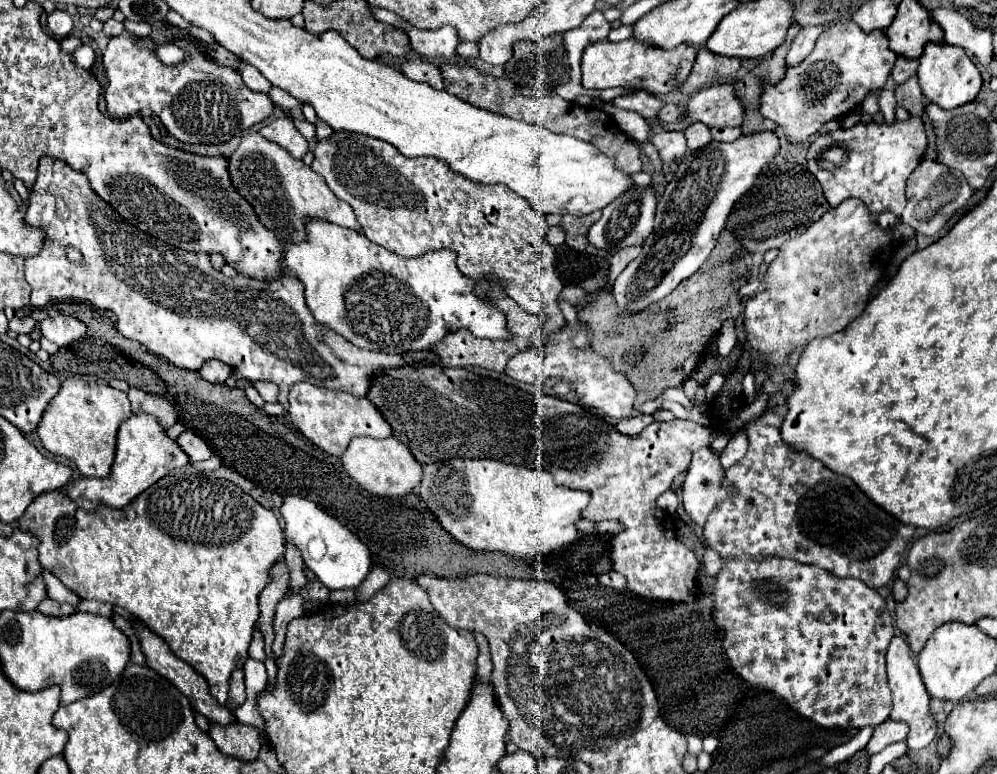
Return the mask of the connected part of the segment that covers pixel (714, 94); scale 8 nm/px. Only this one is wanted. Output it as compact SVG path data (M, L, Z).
M715 82L689 100L681 118L705 126L741 126L745 104L735 94L735 82Z

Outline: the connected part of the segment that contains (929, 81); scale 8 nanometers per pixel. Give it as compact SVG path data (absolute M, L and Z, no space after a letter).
M945 42L941 44L927 44L921 58L919 58L919 84L923 94L929 98L929 102L951 110L961 104L973 102L981 90L981 74L977 66L971 62L971 58L965 54L959 46L949 46Z

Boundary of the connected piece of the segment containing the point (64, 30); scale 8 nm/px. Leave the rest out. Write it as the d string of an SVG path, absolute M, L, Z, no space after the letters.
M55 10L47 16L47 26L57 38L65 38L65 36L69 36L69 32L73 28L71 14L65 12L65 10Z

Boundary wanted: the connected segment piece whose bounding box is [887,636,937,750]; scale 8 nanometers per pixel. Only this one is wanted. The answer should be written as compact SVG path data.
M895 636L889 644L887 650L887 676L889 676L889 688L893 692L893 710L891 716L893 720L901 720L909 726L907 735L907 745L911 750L921 750L925 746L929 746L935 738L937 738L937 720L929 710L929 700L931 696L927 694L927 688L921 680L919 674L919 666L915 662L915 658L911 656L909 644L903 636Z

